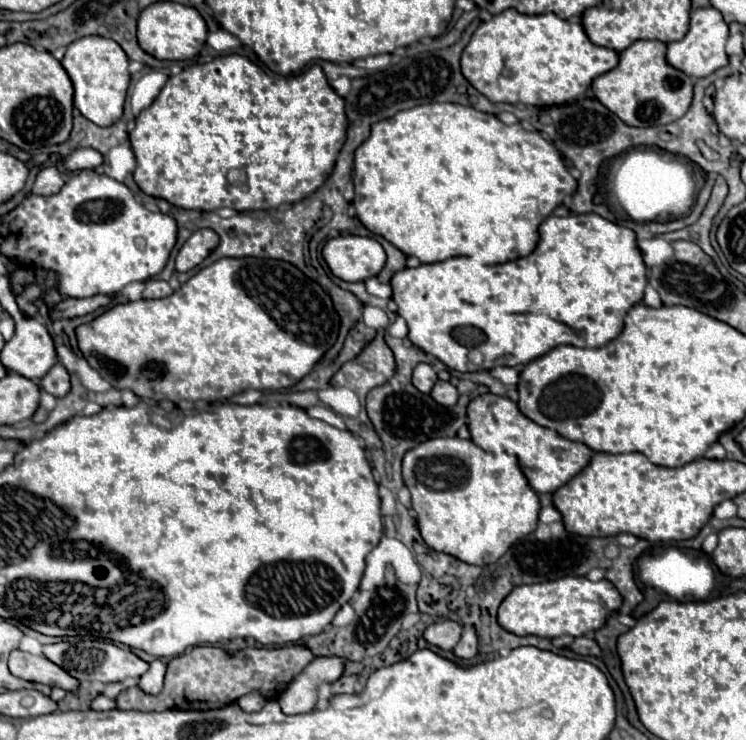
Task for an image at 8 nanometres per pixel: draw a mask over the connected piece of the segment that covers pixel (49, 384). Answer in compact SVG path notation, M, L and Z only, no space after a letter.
M55 364L41 380L39 380L39 388L43 392L49 392L55 398L61 398L69 392L69 372L61 366Z

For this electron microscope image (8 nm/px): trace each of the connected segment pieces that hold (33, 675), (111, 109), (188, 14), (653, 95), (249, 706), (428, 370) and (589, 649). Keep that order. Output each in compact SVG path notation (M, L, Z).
M13 650L9 656L9 670L17 678L41 682L51 688L63 688L71 694L77 694L79 690L79 682L45 656L33 656L23 650Z
M85 36L67 46L61 64L73 82L75 108L97 126L115 124L123 114L123 102L131 80L127 72L129 60L123 48L117 42L107 40L103 36Z
M155 2L145 8L137 20L139 46L159 60L191 60L205 46L207 26L201 14L193 6L179 2Z
M637 40L619 54L619 64L597 76L591 84L595 98L625 124L635 128L661 126L679 120L691 106L693 80L665 62L665 44L659 40Z
M251 692L247 696L241 696L239 700L235 700L237 706L245 712L259 712L265 706L265 698L259 692Z
M419 364L419 366L415 366L415 370L413 370L413 386L415 386L419 392L429 394L435 382L437 382L437 374L435 374L435 370L433 370L429 364Z
M579 636L579 638L575 638L569 646L567 646L569 650L573 650L575 654L581 654L581 656L599 656L599 646L597 646L597 642L593 640L593 638L585 638L585 636Z

